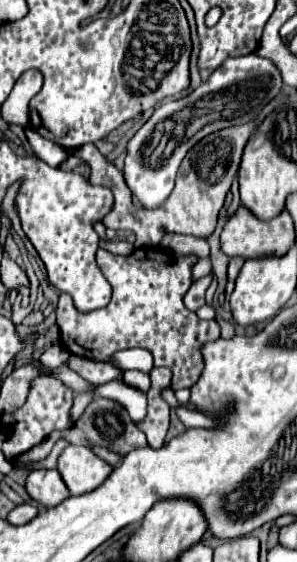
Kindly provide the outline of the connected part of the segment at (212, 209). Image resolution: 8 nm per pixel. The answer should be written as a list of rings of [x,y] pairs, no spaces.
[[[254,121],[240,125],[240,127],[228,127],[224,131],[216,131],[208,137],[204,137],[188,155],[184,157],[178,177],[176,177],[174,191],[170,197],[156,209],[142,209],[132,203],[132,194],[128,185],[124,183],[122,173],[104,159],[104,155],[96,149],[96,145],[88,143],[76,149],[76,157],[84,159],[92,167],[90,181],[94,185],[104,185],[114,193],[114,207],[112,211],[104,217],[103,224],[108,229],[128,229],[134,231],[136,235],[136,245],[138,247],[156,247],[164,235],[168,233],[180,233],[180,235],[194,235],[208,239],[218,223],[218,213],[224,205],[226,193],[230,191],[232,179],[238,171],[242,149],[250,135],[254,133]]]

